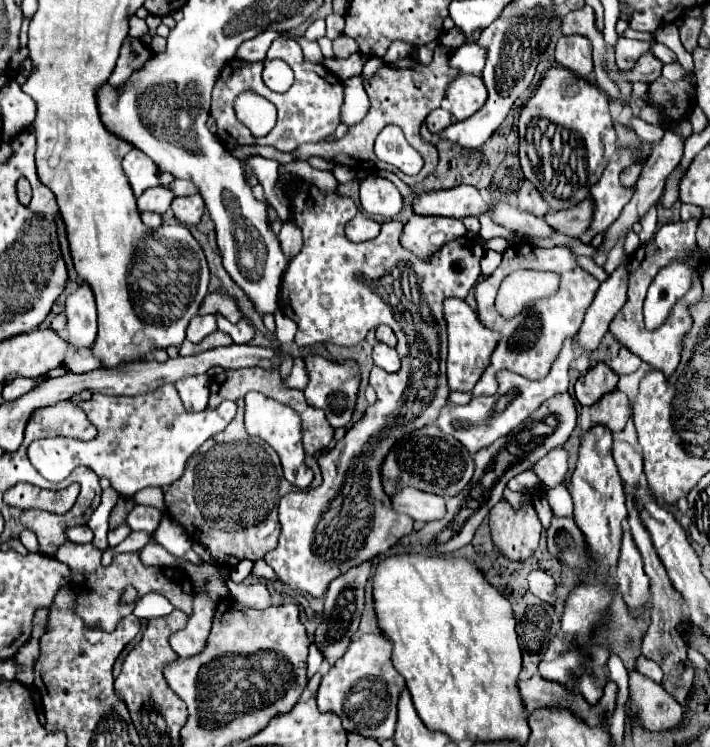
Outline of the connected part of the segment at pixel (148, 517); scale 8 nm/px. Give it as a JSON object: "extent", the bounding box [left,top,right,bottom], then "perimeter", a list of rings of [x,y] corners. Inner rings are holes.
{"extent":[124,506,162,534],"perimeter":[[[134,506],[124,524],[130,528],[130,530],[144,530],[148,534],[152,534],[156,530],[156,524],[160,524],[160,516],[162,512],[154,506]]]}

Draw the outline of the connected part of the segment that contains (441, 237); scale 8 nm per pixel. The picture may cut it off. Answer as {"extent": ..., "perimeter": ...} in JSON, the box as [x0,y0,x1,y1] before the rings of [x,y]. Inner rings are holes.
{"extent":[400,216,466,260],"perimeter":[[[412,216],[400,234],[400,244],[416,254],[420,260],[430,260],[444,242],[456,240],[466,234],[466,228],[456,218],[442,216]]]}

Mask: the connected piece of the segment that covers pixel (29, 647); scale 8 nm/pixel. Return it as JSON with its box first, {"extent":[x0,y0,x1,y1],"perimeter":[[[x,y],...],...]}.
{"extent":[14,638,40,686],"perimeter":[[[30,638],[24,646],[20,646],[20,650],[16,652],[14,660],[16,660],[16,680],[20,680],[24,686],[30,686],[34,680],[34,664],[40,656],[40,643],[36,638]]]}

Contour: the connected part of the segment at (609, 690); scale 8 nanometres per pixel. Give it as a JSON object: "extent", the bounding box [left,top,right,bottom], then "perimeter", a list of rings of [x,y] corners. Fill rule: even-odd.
{"extent":[518,674,616,726],"perimeter":[[[538,674],[526,682],[518,682],[518,690],[520,690],[522,704],[528,714],[542,706],[564,706],[564,708],[572,708],[580,718],[584,718],[592,726],[600,724],[604,714],[610,714],[616,706],[616,684],[614,682],[606,684],[602,702],[596,706],[590,706],[580,694],[568,692],[564,686],[556,682],[548,682]]]}

